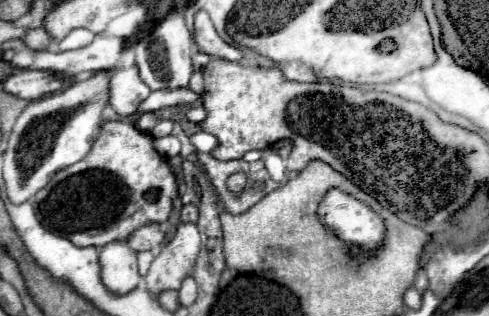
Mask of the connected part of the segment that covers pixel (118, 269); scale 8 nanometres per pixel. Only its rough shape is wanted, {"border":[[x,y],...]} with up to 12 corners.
{"border":[[126,241],[102,247],[104,285],[128,293],[142,281]]}

